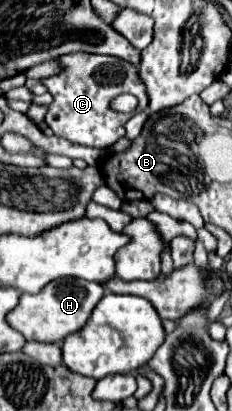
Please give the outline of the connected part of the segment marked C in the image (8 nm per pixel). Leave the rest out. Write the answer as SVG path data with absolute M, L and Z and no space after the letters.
M72 52L72 54L58 56L54 60L60 64L60 72L56 76L42 78L40 82L54 96L54 102L50 104L50 108L46 112L46 124L60 138L66 138L66 140L82 144L82 146L104 150L124 136L124 124L128 118L132 118L132 112L114 114L110 110L110 100L118 94L130 92L138 98L138 110L144 110L148 106L146 104L148 98L144 94L144 84L140 82L140 78L136 74L136 66L122 58Z

